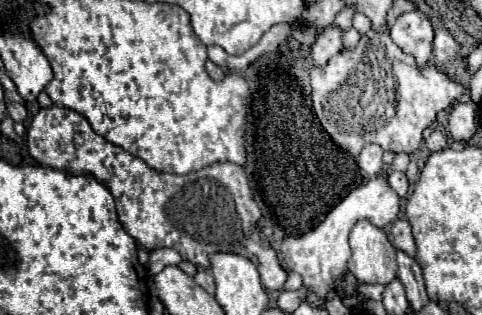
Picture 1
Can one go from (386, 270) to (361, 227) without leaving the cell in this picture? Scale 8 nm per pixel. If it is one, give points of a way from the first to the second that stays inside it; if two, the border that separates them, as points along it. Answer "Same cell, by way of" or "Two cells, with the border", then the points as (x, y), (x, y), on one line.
Same cell, by way of (366, 252)

